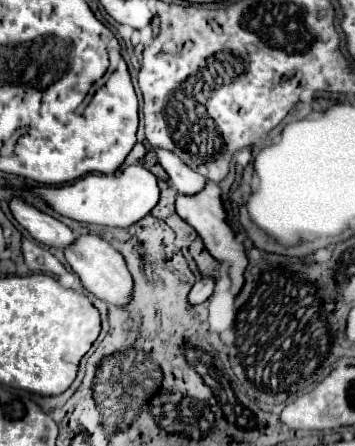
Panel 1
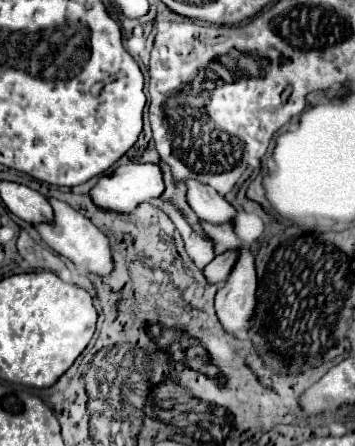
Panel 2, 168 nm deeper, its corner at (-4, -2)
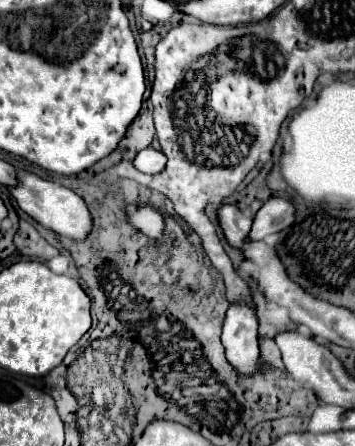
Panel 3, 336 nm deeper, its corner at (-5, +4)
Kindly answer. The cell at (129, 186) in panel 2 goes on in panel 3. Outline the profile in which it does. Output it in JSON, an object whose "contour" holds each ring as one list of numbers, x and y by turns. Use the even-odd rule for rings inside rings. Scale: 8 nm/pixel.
{"contour":[[147,147,135,157,133,163,139,171,153,175,153,173,159,173,161,169,165,169,165,161,167,161,167,157,161,151,157,151,153,147]]}

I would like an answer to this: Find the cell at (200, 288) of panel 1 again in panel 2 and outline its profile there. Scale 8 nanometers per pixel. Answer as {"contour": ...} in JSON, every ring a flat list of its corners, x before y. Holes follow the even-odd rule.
{"contour":[[226,251,224,255,218,255,212,259,212,263,208,263,204,267,204,277,210,285,222,285,228,275,230,275,230,269,232,265,236,263,236,253,234,251]]}

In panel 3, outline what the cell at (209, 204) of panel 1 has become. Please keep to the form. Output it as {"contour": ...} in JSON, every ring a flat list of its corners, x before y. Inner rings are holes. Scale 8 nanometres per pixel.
{"contour":[[231,305,223,325,223,347,229,365,241,377,257,373,257,315,247,305]]}

